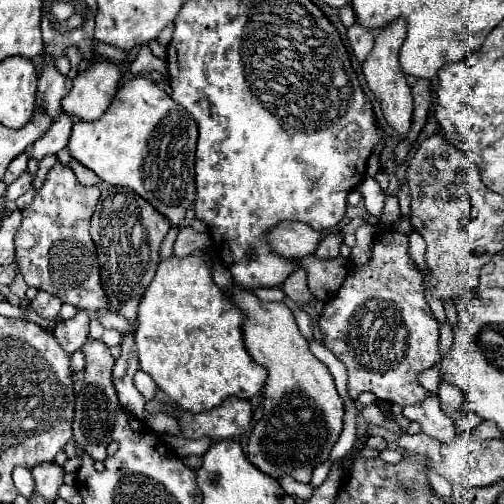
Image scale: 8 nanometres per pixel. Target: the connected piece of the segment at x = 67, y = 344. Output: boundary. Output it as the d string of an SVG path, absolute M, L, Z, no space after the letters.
M78 311L74 319L64 321L54 329L54 337L58 339L60 347L64 347L64 351L74 353L84 345L84 339L88 335L88 321L90 321L90 315L84 315L84 311Z

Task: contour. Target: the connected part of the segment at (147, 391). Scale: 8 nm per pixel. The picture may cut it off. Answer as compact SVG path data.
M142 369L136 371L134 375L134 385L136 389L146 397L146 399L152 399L156 395L156 383L152 381L152 377L148 373L144 373Z

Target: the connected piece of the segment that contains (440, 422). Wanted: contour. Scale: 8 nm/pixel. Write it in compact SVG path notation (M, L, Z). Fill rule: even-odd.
M428 393L428 397L420 403L404 407L404 415L410 421L418 421L426 435L442 443L450 443L456 437L456 427L452 419L446 417L440 409L440 399L434 393Z

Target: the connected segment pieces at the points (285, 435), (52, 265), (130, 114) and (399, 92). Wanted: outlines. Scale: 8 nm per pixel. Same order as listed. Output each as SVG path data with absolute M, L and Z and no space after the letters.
M236 289L230 297L246 315L242 327L248 353L256 363L268 369L264 415L252 427L248 459L274 479L290 475L300 483L310 483L312 471L328 461L342 433L344 401L334 387L328 367L310 353L308 341L300 335L294 315L284 303L264 303L256 299L252 291L242 289Z
M56 163L48 171L40 191L36 191L34 201L22 211L22 225L14 239L16 265L28 287L48 291L64 303L72 303L90 313L108 307L108 299L100 285L96 249L88 233L98 197L98 187L80 185L70 167Z
M136 77L120 85L116 91L110 107L98 121L78 121L72 127L68 149L70 155L94 171L102 181L116 185L116 187L128 187L142 195L152 207L156 207L172 225L180 225L184 219L186 207L194 203L194 149L196 149L196 137L198 127L192 115L180 111L180 107L168 97L166 91L162 91L154 81Z
M398 17L380 29L380 33L376 35L374 47L368 55L368 59L364 61L364 77L368 81L368 87L380 101L386 121L398 131L400 137L404 137L408 133L410 121L412 121L412 93L410 93L408 77L404 75L400 61L398 61L398 53L400 53L404 39L406 39L406 21Z

